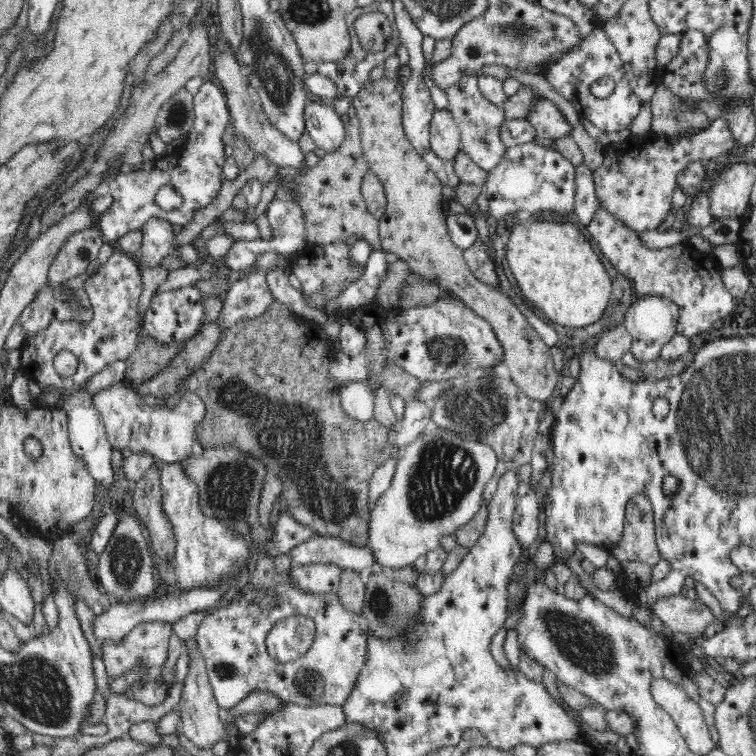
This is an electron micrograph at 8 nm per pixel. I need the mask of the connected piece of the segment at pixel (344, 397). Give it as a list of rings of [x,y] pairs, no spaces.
[[[364,382],[342,384],[338,390],[344,413],[358,423],[368,423],[373,418],[375,395]]]

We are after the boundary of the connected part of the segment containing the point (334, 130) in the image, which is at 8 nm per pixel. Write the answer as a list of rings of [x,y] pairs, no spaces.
[[[311,101],[305,104],[303,119],[308,134],[318,148],[335,153],[345,139],[345,124],[334,107]]]

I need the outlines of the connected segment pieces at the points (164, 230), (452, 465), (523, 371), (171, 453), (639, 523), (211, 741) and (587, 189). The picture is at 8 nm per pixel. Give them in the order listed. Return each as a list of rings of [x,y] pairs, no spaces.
[[[154,217],[142,225],[141,232],[141,255],[136,258],[138,266],[140,267],[140,264],[149,268],[160,266],[161,260],[173,250],[175,231],[172,224]]]
[[[436,428],[432,432],[426,430],[424,434],[419,434],[416,442],[402,448],[392,484],[370,509],[367,546],[374,553],[378,565],[394,570],[414,565],[416,560],[441,546],[440,538],[453,534],[481,509],[484,502],[483,490],[495,472],[498,457],[487,444],[476,442],[471,448],[462,446],[464,442],[466,440],[460,439],[460,435],[454,431]]]
[[[380,79],[377,82],[364,84],[353,97],[351,112],[359,120],[361,136],[361,147],[364,158],[368,161],[369,172],[375,174],[383,184],[387,198],[387,205],[379,220],[380,246],[388,252],[391,257],[400,258],[408,267],[410,273],[418,274],[426,281],[432,281],[442,287],[444,291],[452,293],[466,307],[469,307],[477,316],[486,320],[494,330],[498,341],[501,343],[503,354],[502,360],[510,371],[512,380],[522,389],[528,398],[547,405],[557,394],[560,385],[560,374],[556,371],[552,360],[551,348],[548,347],[542,338],[528,324],[526,317],[509,296],[502,291],[483,284],[477,280],[469,270],[466,259],[463,257],[463,250],[458,248],[450,238],[446,228],[446,216],[448,214],[449,201],[442,195],[443,184],[439,178],[429,170],[428,163],[423,156],[412,146],[408,140],[403,127],[403,86],[402,81],[396,79]]]
[[[124,380],[110,388],[102,389],[92,395],[92,402],[105,423],[105,431],[112,448],[124,452],[150,453],[157,463],[177,463],[192,454],[195,431],[206,416],[204,402],[193,391],[185,391],[184,396],[173,405],[162,402],[157,407],[150,407],[130,383]]]
[[[645,494],[630,496],[625,503],[622,538],[614,547],[618,561],[640,561],[654,566],[662,557],[656,544],[654,511]]]
[[[188,637],[183,642],[185,643],[187,655],[190,656],[190,662],[189,671],[183,680],[184,685],[178,704],[181,718],[181,732],[201,750],[211,750],[212,746],[218,742],[218,739],[224,739],[224,741],[230,745],[230,741],[227,740],[225,728],[223,727],[223,722],[219,717],[223,711],[217,705],[217,700],[213,695],[213,688],[209,681],[206,661],[204,661],[200,649],[198,649],[196,637]]]
[[[584,163],[575,166],[575,195],[574,210],[576,216],[585,226],[593,219],[592,215],[599,206],[599,200],[595,193],[593,171]]]

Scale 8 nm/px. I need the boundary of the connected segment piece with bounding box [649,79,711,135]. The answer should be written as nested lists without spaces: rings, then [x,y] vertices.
[[[661,79],[655,86],[651,96],[652,111],[651,131],[660,134],[678,135],[690,128],[706,129],[710,126],[710,118],[702,109],[692,109],[686,101],[682,101],[663,86]]]

